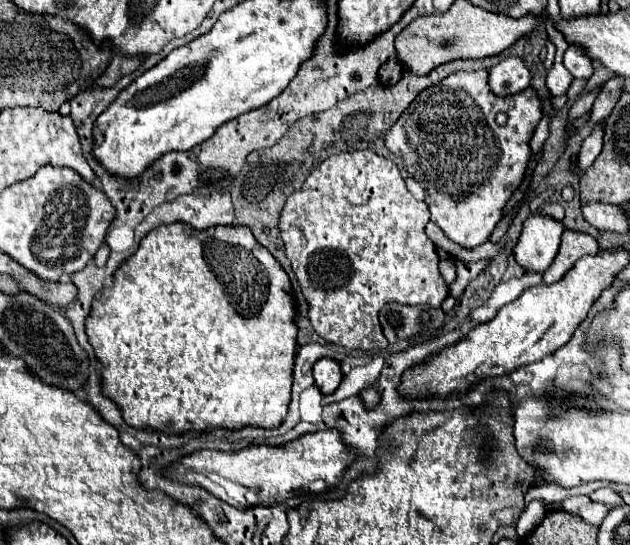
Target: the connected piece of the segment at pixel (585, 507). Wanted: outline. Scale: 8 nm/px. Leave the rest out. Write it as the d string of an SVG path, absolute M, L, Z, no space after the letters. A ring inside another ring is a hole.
M580 495L580 497L568 497L568 499L560 501L560 503L554 503L552 509L564 509L568 513L580 515L582 519L588 519L594 527L598 527L598 523L602 523L602 519L606 517L606 511L610 507L602 505L602 503L594 503L588 497Z

